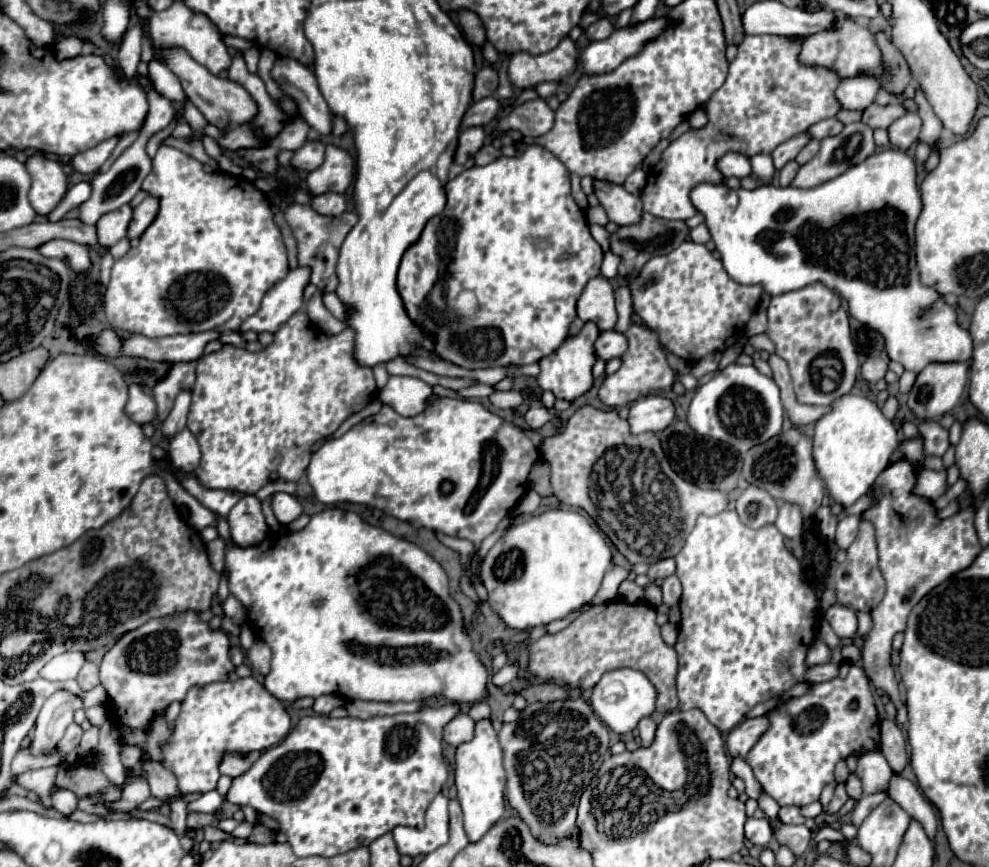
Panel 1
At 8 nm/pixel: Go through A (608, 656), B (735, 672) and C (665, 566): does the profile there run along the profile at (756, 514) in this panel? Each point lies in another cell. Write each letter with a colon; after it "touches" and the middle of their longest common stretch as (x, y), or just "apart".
A: apart
B: touches (747, 524)
C: apart

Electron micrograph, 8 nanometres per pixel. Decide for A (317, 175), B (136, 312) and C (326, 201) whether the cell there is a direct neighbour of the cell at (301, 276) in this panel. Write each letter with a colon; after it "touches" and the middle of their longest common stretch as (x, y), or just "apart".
A: apart
B: touches (262, 298)
C: apart

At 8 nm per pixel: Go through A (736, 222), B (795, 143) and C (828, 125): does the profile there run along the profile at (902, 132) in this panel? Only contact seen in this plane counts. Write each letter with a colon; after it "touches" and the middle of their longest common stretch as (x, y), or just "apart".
A: touches (899, 149)
B: apart
C: apart

